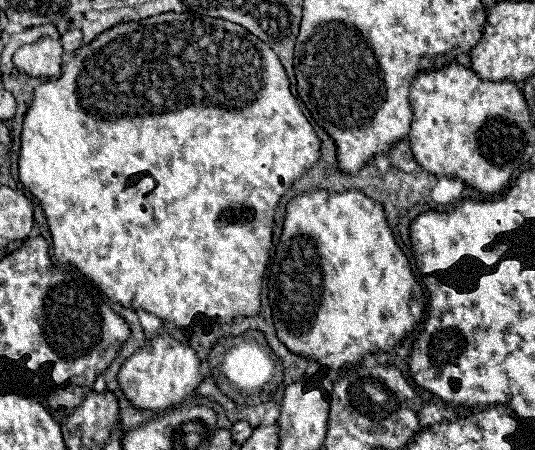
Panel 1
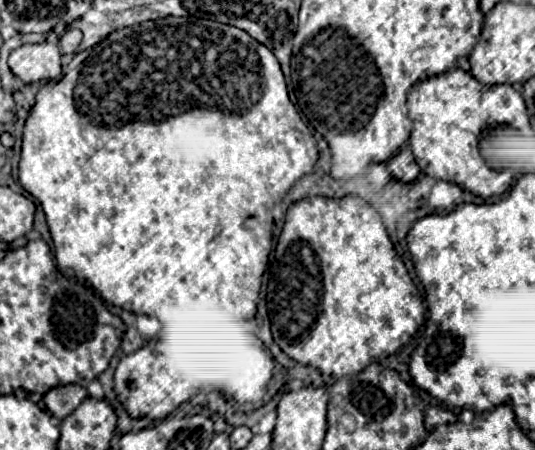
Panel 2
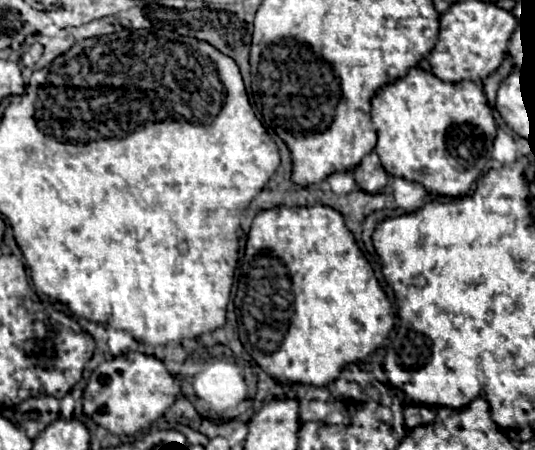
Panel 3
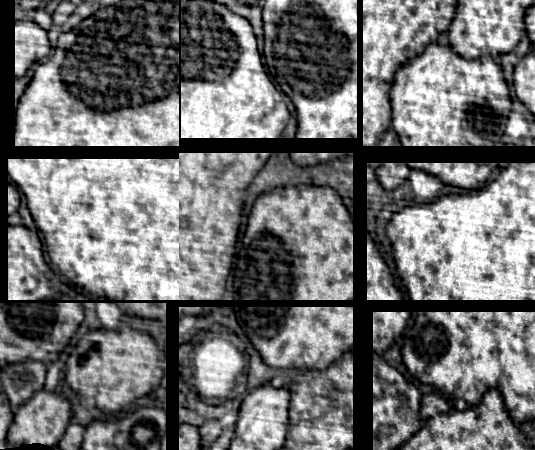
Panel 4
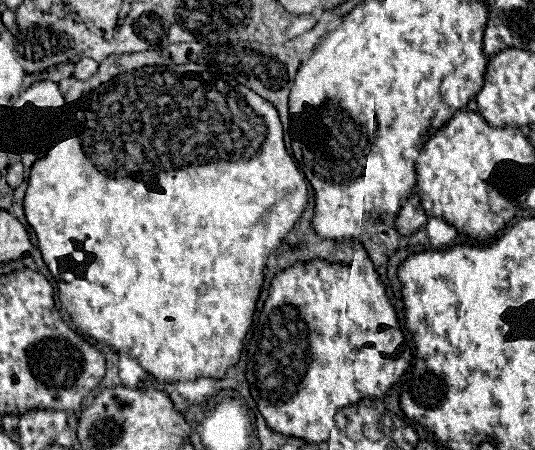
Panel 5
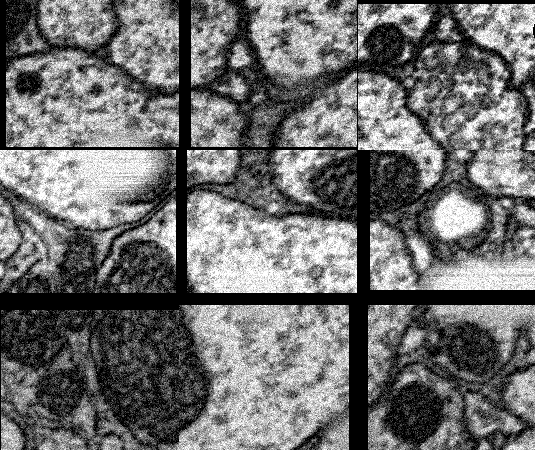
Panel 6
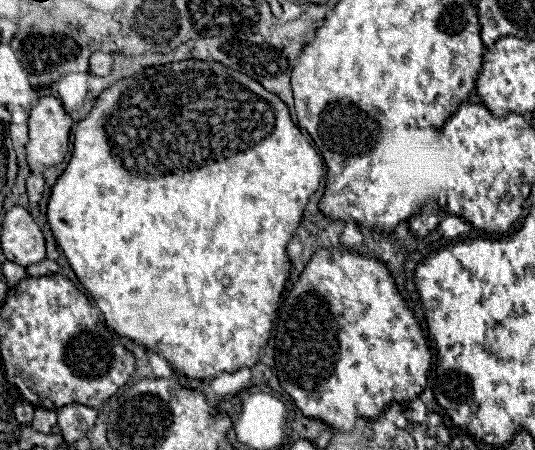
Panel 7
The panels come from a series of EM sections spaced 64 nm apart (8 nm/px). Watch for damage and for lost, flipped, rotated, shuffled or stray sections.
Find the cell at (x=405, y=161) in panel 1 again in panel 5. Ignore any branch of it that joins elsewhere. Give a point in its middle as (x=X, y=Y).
(x=412, y=217)

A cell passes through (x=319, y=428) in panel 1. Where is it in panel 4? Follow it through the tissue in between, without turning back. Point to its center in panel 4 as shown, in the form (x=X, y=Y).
(x=264, y=419)

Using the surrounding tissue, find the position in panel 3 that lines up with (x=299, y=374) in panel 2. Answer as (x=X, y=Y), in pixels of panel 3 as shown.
(x=273, y=376)

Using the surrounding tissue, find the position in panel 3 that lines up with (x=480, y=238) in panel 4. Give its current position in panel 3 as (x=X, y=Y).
(x=463, y=247)

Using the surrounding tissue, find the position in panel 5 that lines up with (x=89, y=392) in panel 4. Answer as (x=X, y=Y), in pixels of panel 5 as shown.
(x=107, y=446)

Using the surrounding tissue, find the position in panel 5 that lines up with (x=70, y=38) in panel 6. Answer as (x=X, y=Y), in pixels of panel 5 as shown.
(x=490, y=80)

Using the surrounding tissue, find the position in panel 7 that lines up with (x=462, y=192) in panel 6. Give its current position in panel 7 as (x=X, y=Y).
(x=286, y=426)

